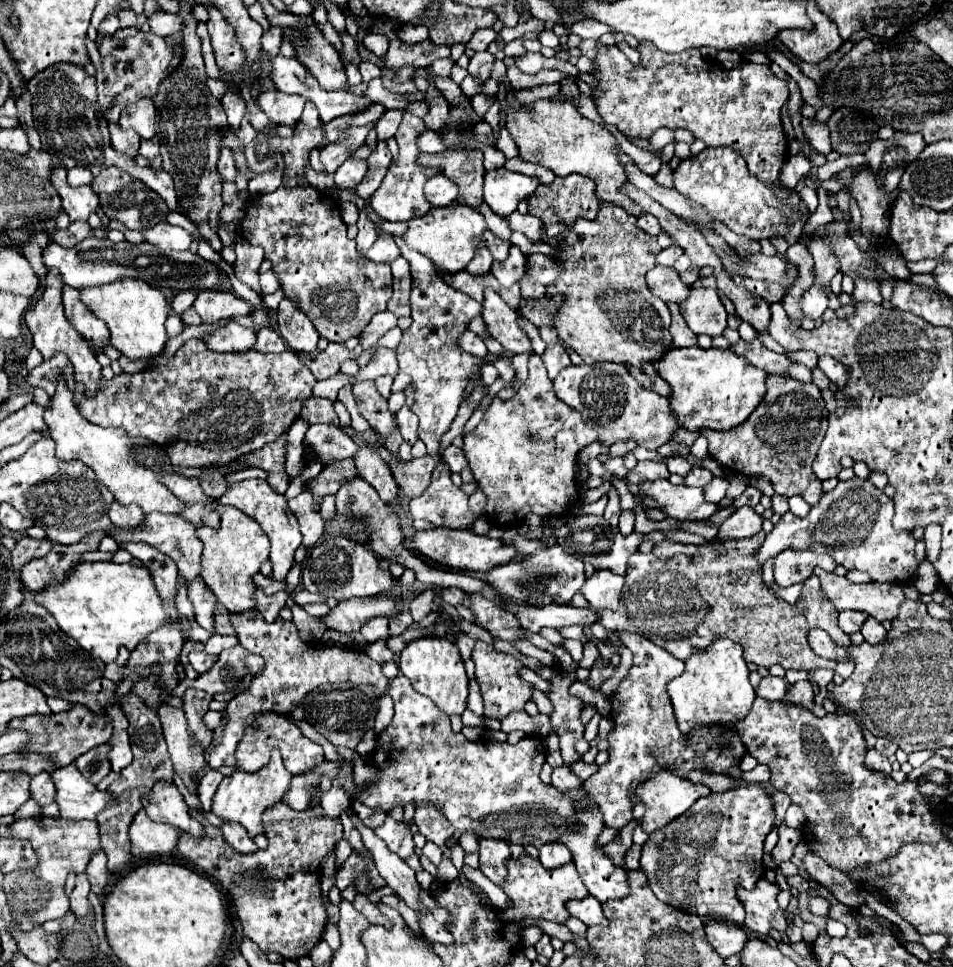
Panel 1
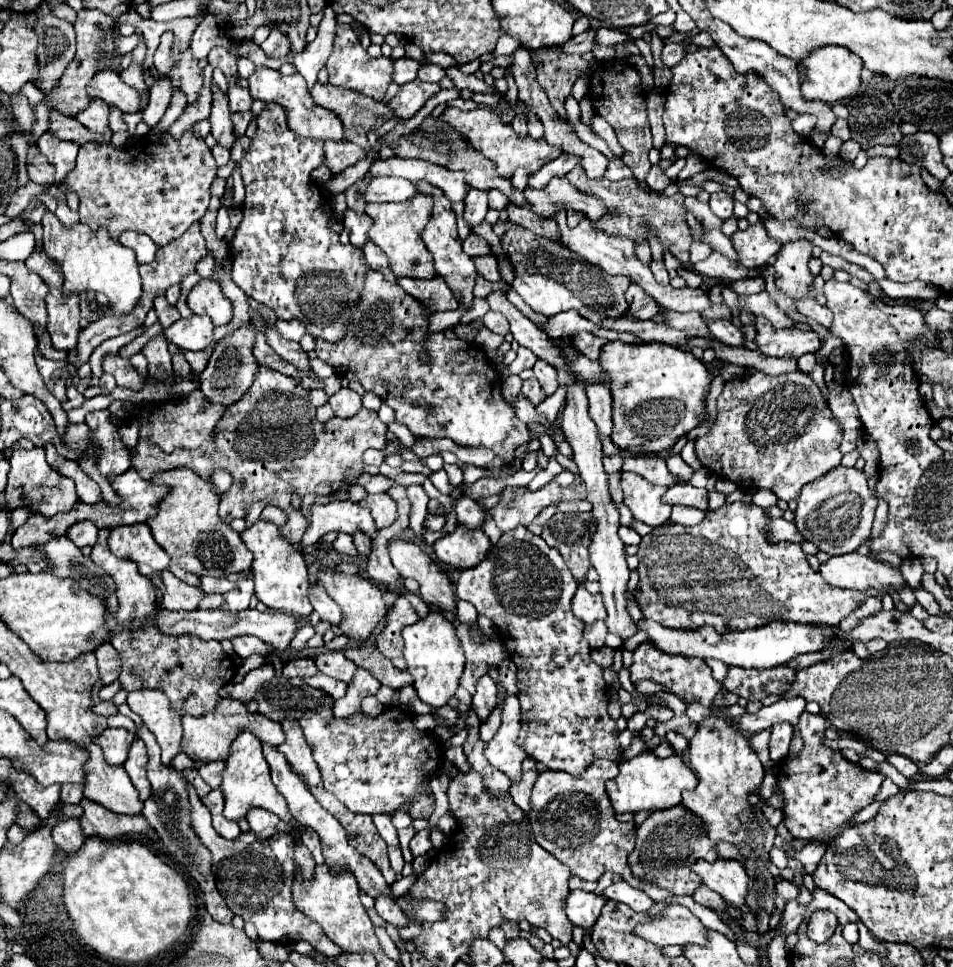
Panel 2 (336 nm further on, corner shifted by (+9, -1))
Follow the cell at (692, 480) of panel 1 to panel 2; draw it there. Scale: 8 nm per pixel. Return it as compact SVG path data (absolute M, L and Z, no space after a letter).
M626 456L622 470L646 476L656 486L668 488L676 484L676 478L666 468L666 460L662 456Z

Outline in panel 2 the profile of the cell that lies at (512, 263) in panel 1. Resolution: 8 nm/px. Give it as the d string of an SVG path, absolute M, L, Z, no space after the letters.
M492 254L488 256L478 256L478 258L472 258L474 264L476 264L476 270L482 278L486 278L488 282L498 282L500 280L500 272L498 272L498 262Z

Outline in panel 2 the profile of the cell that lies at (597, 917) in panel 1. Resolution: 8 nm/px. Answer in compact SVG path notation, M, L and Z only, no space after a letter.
M572 890L566 900L566 916L574 926L592 930L604 904L606 904L606 900L600 894Z

